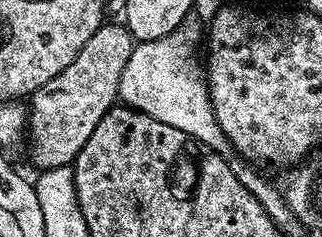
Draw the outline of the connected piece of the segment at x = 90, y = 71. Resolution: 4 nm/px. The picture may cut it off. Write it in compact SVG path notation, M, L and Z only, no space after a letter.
M104 22L93 38L81 46L81 54L77 54L77 58L57 74L57 78L49 78L45 86L31 93L25 144L31 147L31 160L36 169L68 167L81 146L89 142L89 134L97 130L97 122L105 118L109 109L116 107L121 74L125 70L125 62L129 62L132 47L131 31L126 23Z

